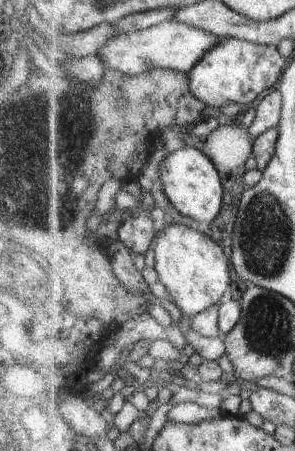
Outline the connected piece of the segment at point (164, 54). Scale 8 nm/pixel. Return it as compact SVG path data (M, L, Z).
M174 20L162 22L146 29L118 33L112 36L100 49L99 55L110 69L135 76L154 68L168 68L182 73L189 71L222 38Z

